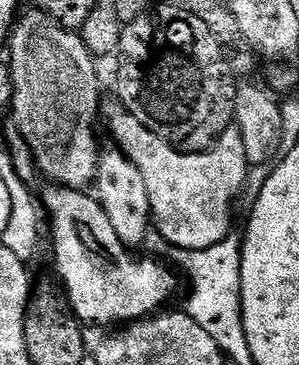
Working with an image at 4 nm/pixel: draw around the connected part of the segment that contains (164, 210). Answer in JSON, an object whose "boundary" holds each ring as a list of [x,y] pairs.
{"boundary":[[[104,100],[101,105],[102,120],[107,120],[111,133],[115,136],[114,144],[119,152],[124,153],[129,160],[141,171],[141,179],[145,179],[145,191],[149,191],[151,204],[151,220],[154,228],[171,245],[176,245],[176,250],[212,249],[215,244],[232,232],[231,208],[239,197],[239,192],[244,192],[249,162],[245,155],[245,143],[241,139],[238,128],[226,129],[219,140],[205,150],[204,153],[181,153],[174,149],[165,139],[161,139],[141,119],[137,119],[124,107],[122,100]]]}

